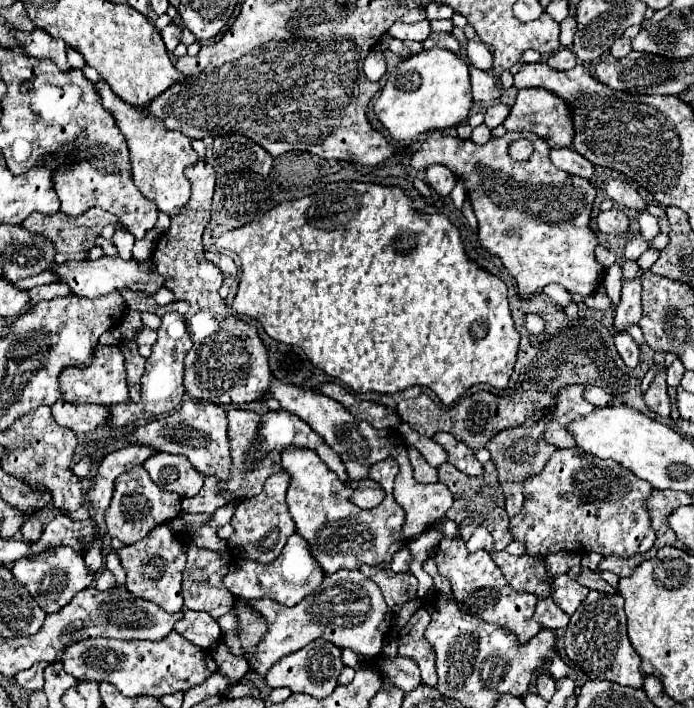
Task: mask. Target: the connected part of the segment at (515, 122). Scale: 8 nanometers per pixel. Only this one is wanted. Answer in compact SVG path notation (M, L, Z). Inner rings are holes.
M541 87L521 89L517 93L515 105L511 107L511 113L505 119L503 127L507 131L531 131L531 133L539 135L541 139L549 141L555 147L571 147L573 137L575 137L575 129L573 129L569 105L559 95L555 95L553 91L545 91Z

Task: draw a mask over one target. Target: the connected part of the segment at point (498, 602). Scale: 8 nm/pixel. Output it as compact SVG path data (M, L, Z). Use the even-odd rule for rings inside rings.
M443 537L435 555L433 555L439 573L451 583L453 597L461 611L471 613L473 617L483 619L485 623L493 623L497 627L507 629L513 633L521 645L527 645L539 631L539 623L531 619L537 597L533 593L517 593L507 587L507 579L499 571L499 567L493 563L493 559L485 551L469 553L465 543L461 539L449 539Z

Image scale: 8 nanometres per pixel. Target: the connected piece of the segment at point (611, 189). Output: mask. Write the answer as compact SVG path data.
M607 179L601 189L609 199L613 199L615 203L619 203L627 209L645 211L645 207L647 207L647 201L643 201L641 195L635 191L635 187L623 179Z

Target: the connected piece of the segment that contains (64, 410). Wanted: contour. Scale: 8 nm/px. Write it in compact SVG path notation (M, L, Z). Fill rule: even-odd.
M59 399L51 409L53 409L55 421L75 433L93 431L101 425L107 425L111 419L109 407L103 407L103 405L71 405Z

